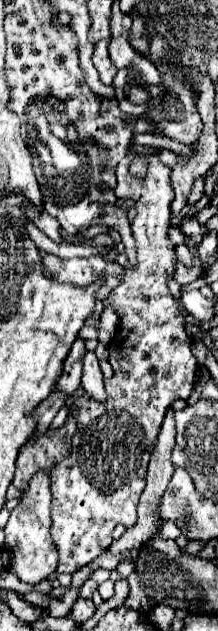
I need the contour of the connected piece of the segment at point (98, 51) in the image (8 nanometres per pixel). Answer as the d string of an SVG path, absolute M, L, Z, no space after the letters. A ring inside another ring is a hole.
M100 40L100 42L96 42L96 46L94 46L94 56L92 56L92 62L94 62L94 66L96 66L98 74L100 74L100 80L102 80L104 84L112 84L112 78L114 78L114 74L116 74L116 68L114 68L114 64L110 62L110 56L108 56L108 42L110 42L110 40Z

